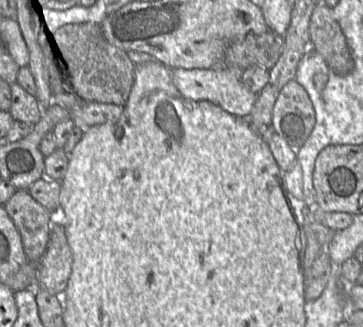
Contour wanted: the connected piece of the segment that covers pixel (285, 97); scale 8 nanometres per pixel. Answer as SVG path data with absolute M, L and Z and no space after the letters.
M295 79L281 89L273 110L271 128L298 150L309 137L315 123L313 103L302 85Z

